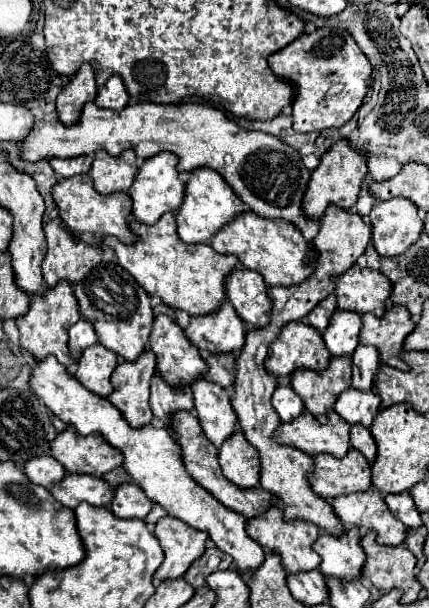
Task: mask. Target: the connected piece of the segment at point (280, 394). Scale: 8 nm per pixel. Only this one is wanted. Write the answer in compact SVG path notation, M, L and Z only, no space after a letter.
M287 385L287 387L277 387L273 393L273 407L277 411L277 415L281 417L283 423L293 421L297 415L303 413L303 401L301 397Z

